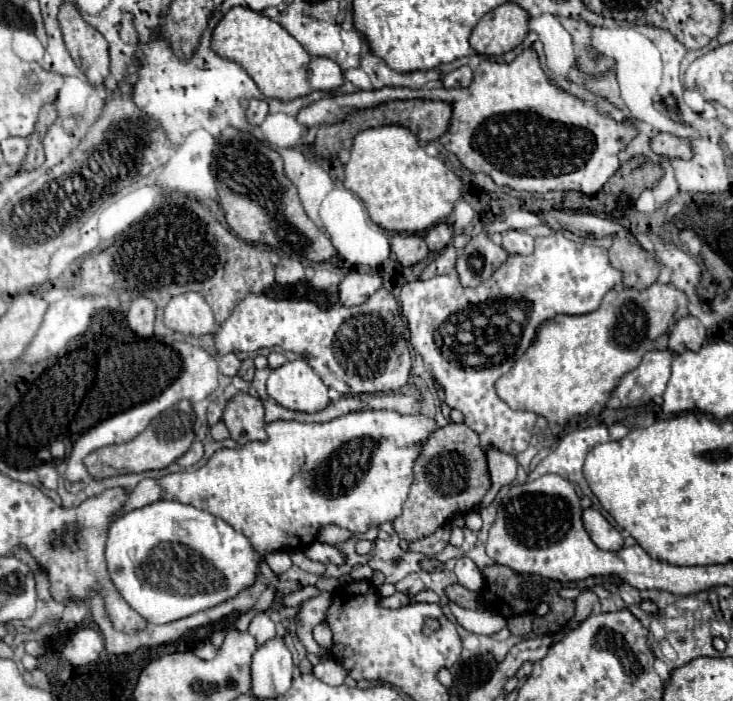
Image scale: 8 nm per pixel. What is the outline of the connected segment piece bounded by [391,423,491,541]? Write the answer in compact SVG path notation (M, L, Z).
M449 423L435 431L423 445L415 461L415 481L403 505L403 513L391 523L395 533L405 541L419 541L433 535L453 517L465 515L479 507L491 489L487 457L479 445L477 433L465 423Z

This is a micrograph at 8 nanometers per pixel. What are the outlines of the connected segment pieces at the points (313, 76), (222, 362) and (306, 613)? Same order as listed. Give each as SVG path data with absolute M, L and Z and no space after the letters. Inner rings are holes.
M313 57L309 65L309 83L311 89L335 91L343 83L343 71L335 61L327 57Z
M235 353L223 355L223 357L219 359L219 371L221 371L223 375L227 375L227 377L235 377L237 371L239 371L239 365L241 365L241 361L237 359Z
M321 591L317 597L307 599L305 603L301 603L297 614L299 620L297 637L299 637L299 641L303 643L303 647L305 647L309 653L315 653L317 657L327 657L329 653L315 643L311 631L313 631L313 627L315 627L317 623L323 621L329 603L331 603L331 593Z

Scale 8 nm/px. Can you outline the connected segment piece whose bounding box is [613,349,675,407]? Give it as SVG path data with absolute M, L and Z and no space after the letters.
M669 349L649 351L643 357L641 365L619 381L613 395L621 399L623 407L643 405L665 391L665 385L671 375L673 355L675 353Z

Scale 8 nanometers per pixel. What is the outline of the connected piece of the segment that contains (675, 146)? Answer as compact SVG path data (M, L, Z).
M659 133L657 137L653 137L651 149L659 155L665 155L665 157L679 157L679 159L693 157L689 141L677 137L677 135L671 135L671 133Z

